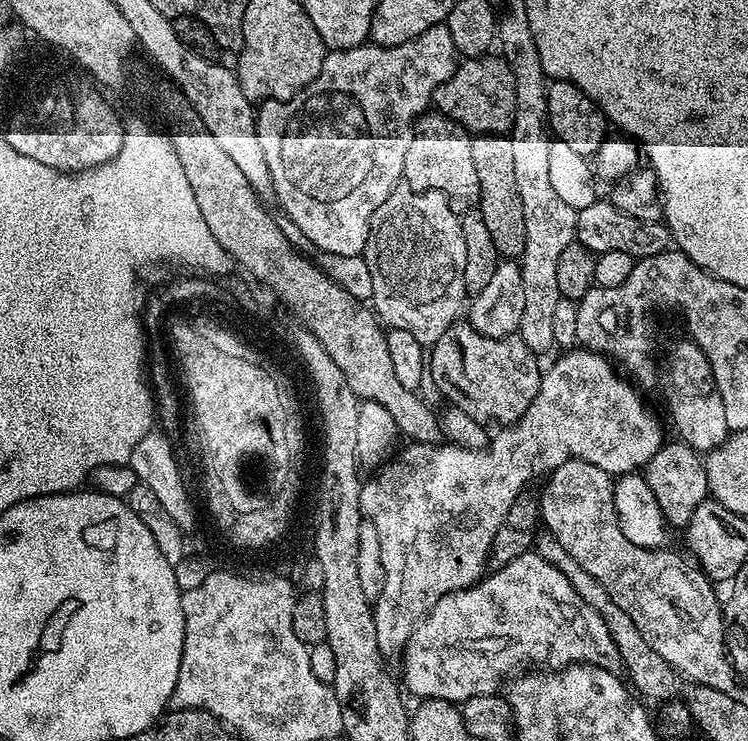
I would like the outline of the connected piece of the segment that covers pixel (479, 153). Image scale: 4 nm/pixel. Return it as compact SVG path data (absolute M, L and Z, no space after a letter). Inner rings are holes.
M476 134L470 146L474 158L474 171L478 174L480 203L478 211L490 238L494 238L497 253L504 258L519 258L524 255L524 207L518 190L518 178L514 178L514 142L508 134Z

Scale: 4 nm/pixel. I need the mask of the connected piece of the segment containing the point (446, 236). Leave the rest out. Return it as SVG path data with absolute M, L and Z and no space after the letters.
M397 186L393 192L386 198L386 202L382 202L382 206L378 206L378 210L374 210L374 218L370 222L370 234L366 238L366 246L363 253L364 261L368 267L366 279L372 283L372 300L371 307L374 309L377 317L389 329L397 328L398 330L408 330L410 334L414 334L423 346L431 346L435 344L438 338L442 338L442 334L446 334L446 330L451 324L457 323L459 314L466 304L466 241L462 239L462 226L460 225L460 216L450 210L447 198L440 192L418 192L415 188L407 186Z

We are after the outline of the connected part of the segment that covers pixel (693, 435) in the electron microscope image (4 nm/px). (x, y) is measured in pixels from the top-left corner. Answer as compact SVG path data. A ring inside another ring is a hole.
M684 338L681 344L676 344L672 348L672 353L668 356L668 385L664 392L668 395L668 400L672 405L668 410L672 414L672 424L676 427L676 432L683 443L689 444L695 452L707 454L717 448L723 440L728 439L730 433L728 423L724 417L724 407L720 405L720 391L714 382L714 374L706 354L690 338Z

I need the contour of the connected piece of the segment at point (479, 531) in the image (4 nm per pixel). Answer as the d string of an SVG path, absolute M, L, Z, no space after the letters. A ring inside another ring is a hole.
M583 346L573 347L563 354L565 356L558 357L549 368L543 369L534 402L530 402L519 420L501 427L500 433L489 439L488 447L466 448L451 442L412 442L361 483L360 511L367 523L378 530L382 567L386 570L386 586L382 586L382 594L378 594L372 610L374 626L378 630L378 646L385 658L399 657L403 653L416 623L432 609L438 598L471 588L481 579L488 554L492 551L494 534L498 534L504 524L506 510L514 506L536 472L557 468L567 460L579 459L598 466L598 470L606 470L613 478L619 478L625 473L643 469L665 444L666 436L655 414L644 405L637 385L621 375L609 357L600 352L590 352Z

